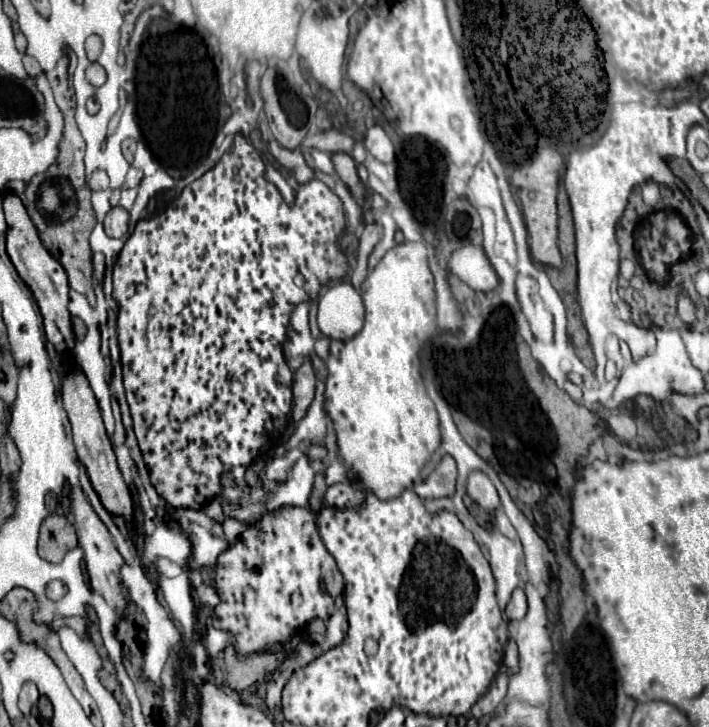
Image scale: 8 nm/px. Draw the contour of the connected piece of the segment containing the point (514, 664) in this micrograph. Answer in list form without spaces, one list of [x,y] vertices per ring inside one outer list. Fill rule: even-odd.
[[[512,638],[509,640],[506,646],[505,654],[503,657],[503,663],[507,668],[508,676],[518,671],[519,655],[517,645]]]

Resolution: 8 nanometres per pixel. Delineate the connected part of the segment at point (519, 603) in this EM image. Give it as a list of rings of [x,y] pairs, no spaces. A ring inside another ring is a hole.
[[[518,587],[518,589],[514,589],[514,593],[512,593],[512,597],[510,597],[508,605],[506,605],[504,617],[506,617],[508,621],[518,621],[518,619],[522,619],[522,617],[526,615],[526,611],[528,611],[526,593],[524,593],[522,587]]]

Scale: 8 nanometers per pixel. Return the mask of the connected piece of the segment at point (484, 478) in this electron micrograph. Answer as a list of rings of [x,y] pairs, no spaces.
[[[472,471],[472,473],[468,475],[466,491],[468,491],[468,495],[470,495],[478,505],[482,505],[482,507],[488,509],[488,511],[494,511],[496,507],[500,507],[500,499],[498,499],[496,487],[494,487],[492,481],[488,479],[488,475],[484,475],[482,471]]]

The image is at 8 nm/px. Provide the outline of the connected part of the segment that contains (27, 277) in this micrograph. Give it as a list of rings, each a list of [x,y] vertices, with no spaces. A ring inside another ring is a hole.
[[[4,195],[4,213],[6,213],[6,221],[8,221],[8,233],[6,233],[6,251],[18,271],[18,275],[22,277],[22,281],[30,287],[40,313],[44,317],[44,331],[46,331],[46,339],[54,345],[62,365],[68,369],[70,365],[76,365],[76,355],[74,355],[74,347],[78,343],[76,333],[74,333],[74,325],[72,325],[72,315],[68,311],[68,277],[64,273],[64,267],[48,253],[48,249],[42,245],[34,223],[30,221],[22,201],[18,195]]]

